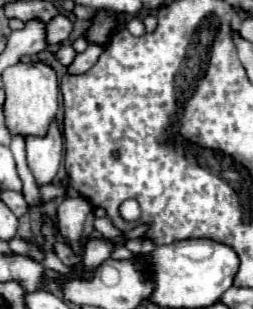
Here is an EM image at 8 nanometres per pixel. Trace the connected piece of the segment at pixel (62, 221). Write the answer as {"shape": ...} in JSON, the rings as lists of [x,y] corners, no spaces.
{"shape":[[[65,199],[57,209],[57,229],[69,239],[71,245],[79,245],[79,237],[83,233],[83,221],[91,211],[85,199]]]}

